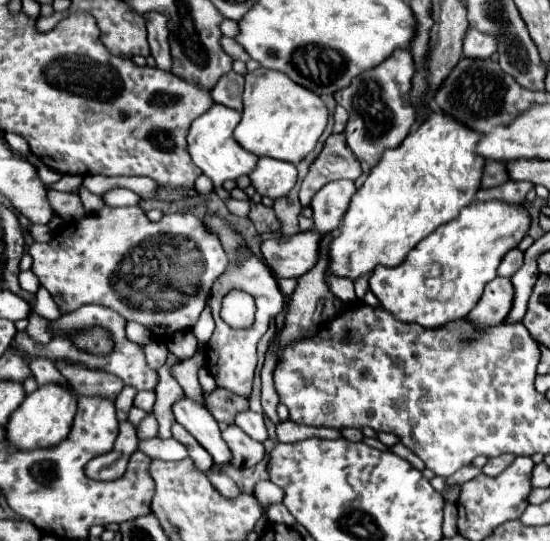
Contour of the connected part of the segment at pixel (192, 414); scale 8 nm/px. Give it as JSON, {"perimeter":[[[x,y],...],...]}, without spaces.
{"perimeter":[[[185,395],[183,399],[175,401],[173,415],[177,423],[181,423],[199,443],[203,443],[203,447],[207,447],[215,463],[227,465],[231,461],[231,451],[221,437],[217,421],[201,403]]]}

